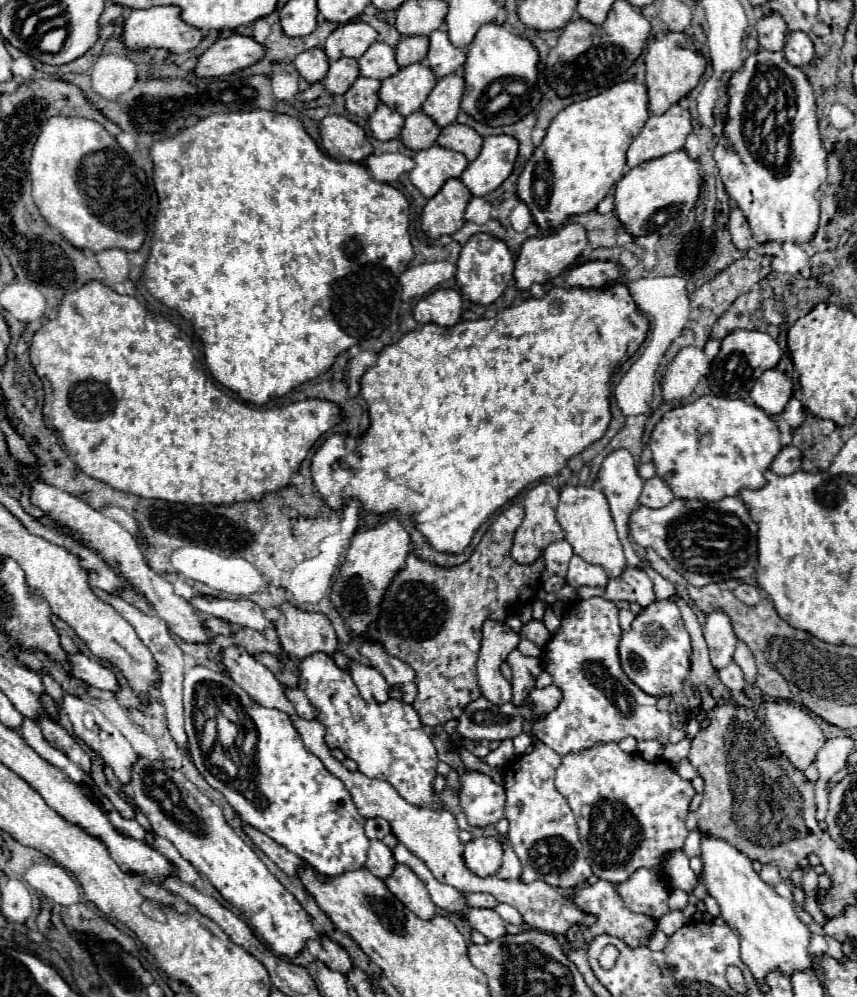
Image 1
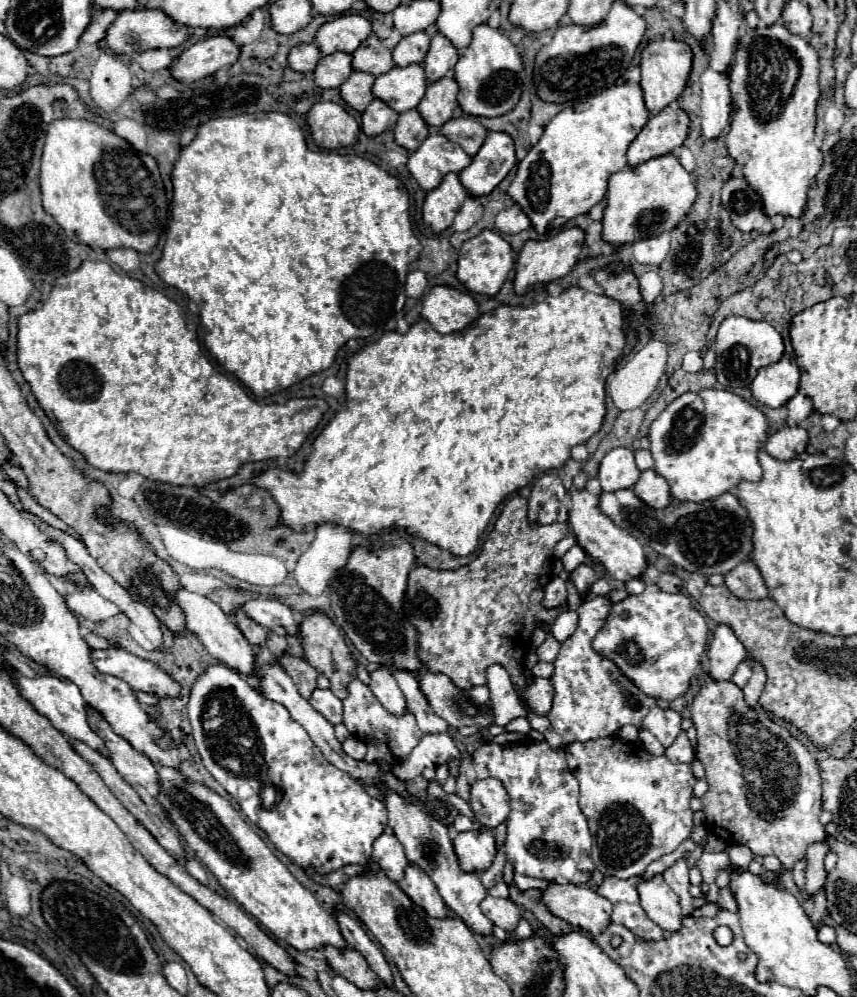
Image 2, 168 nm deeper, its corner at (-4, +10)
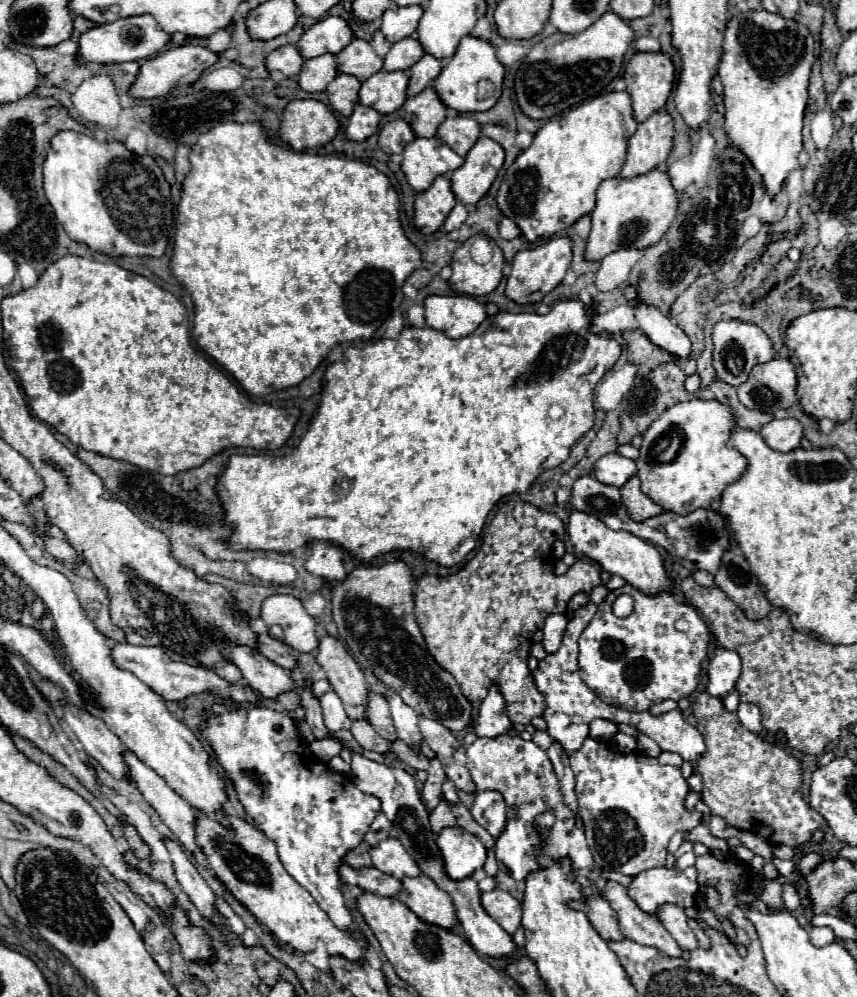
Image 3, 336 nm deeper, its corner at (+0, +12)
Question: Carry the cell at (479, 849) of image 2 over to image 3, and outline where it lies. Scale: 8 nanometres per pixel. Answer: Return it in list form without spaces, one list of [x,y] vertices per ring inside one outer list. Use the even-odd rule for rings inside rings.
[[[445,827],[437,835],[437,845],[443,855],[445,873],[453,881],[461,881],[473,875],[475,869],[483,867],[487,849],[471,833],[461,831],[461,827]]]

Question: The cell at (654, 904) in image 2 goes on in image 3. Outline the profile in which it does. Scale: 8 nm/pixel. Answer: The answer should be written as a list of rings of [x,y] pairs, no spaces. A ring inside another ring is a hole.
[[[663,905],[663,907],[659,907],[657,915],[659,915],[663,927],[673,935],[673,939],[679,943],[681,949],[693,951],[699,947],[699,941],[697,941],[695,933],[691,931],[683,909],[679,909],[675,905]]]

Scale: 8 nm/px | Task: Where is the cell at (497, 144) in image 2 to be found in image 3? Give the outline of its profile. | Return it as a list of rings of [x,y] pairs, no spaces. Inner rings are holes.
[[[479,137],[465,157],[465,163],[455,169],[451,189],[459,203],[475,205],[491,187],[505,159],[505,151],[489,137]]]

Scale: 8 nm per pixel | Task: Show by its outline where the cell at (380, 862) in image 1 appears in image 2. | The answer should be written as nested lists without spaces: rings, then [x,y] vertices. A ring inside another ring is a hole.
[[[379,835],[373,843],[371,859],[385,871],[391,881],[399,881],[403,877],[403,869],[407,867],[407,859],[403,853],[403,845],[397,841],[395,835]]]

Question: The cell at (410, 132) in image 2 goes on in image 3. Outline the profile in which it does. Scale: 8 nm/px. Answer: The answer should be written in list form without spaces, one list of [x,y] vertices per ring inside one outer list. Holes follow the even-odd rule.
[[[395,119],[391,123],[385,123],[383,129],[379,131],[379,149],[389,155],[403,153],[405,145],[413,139],[415,139],[415,133],[409,127],[409,123],[403,119]]]

